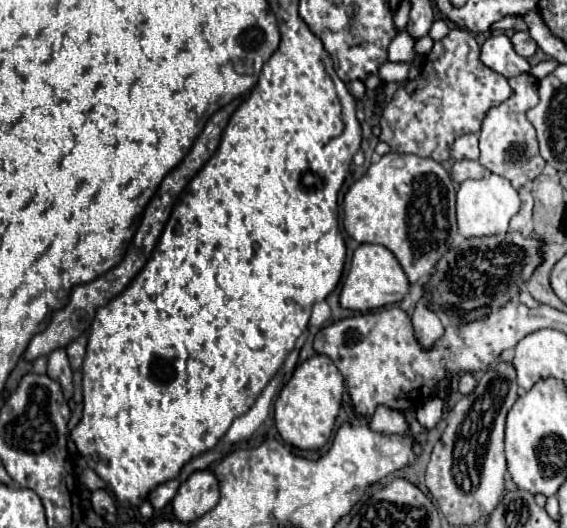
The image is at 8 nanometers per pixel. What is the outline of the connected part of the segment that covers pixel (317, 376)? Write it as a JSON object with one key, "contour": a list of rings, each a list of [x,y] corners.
{"contour":[[[313,355],[301,363],[275,401],[275,425],[283,441],[305,451],[325,447],[339,415],[343,389],[343,375],[327,355]]]}

